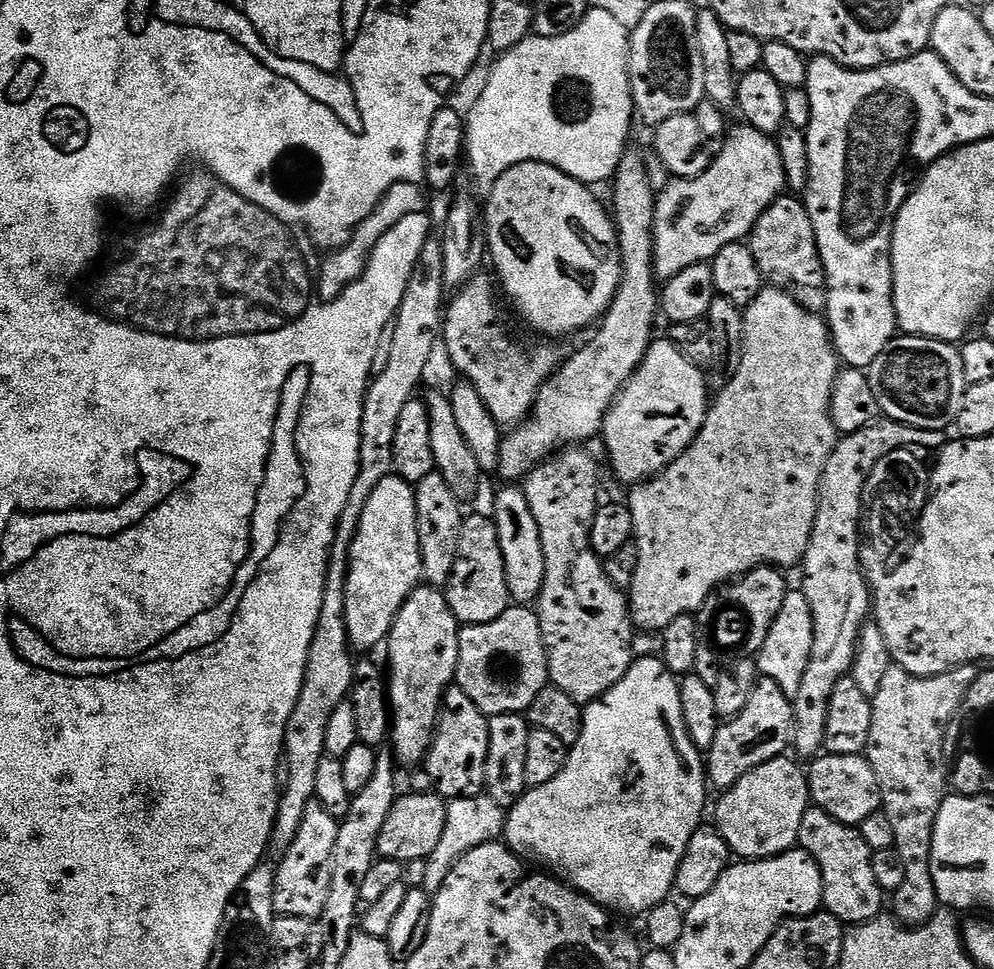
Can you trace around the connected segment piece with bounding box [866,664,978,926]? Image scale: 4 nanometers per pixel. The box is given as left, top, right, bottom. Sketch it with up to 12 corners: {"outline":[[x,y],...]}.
{"outline":[[976,664],[894,666],[871,697],[866,755],[906,882],[891,915],[938,911],[932,839],[949,787],[944,739]]}

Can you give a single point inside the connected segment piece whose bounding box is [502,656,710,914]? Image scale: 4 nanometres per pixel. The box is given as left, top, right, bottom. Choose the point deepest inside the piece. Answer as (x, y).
(615, 824)

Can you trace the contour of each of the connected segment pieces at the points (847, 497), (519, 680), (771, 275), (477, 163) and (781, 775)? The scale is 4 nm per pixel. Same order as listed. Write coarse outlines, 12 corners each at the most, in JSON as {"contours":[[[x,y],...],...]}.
{"contours":[[[884,418],[826,462],[802,590],[814,650],[792,700],[797,757],[821,755],[872,593],[864,484],[937,433]],[[539,615],[461,627],[455,683],[489,718],[550,684]],[[781,194],[752,227],[758,270],[825,311],[828,289],[803,199]],[[630,31],[495,57],[466,112],[484,190],[522,162],[615,177],[634,121]],[[774,758],[738,778],[714,827],[733,857],[798,844],[803,767]]]}

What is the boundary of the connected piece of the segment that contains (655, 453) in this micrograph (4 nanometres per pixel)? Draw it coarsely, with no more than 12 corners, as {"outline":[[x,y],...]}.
{"outline":[[653,339],[604,419],[625,486],[692,445],[709,407],[705,373]]}

